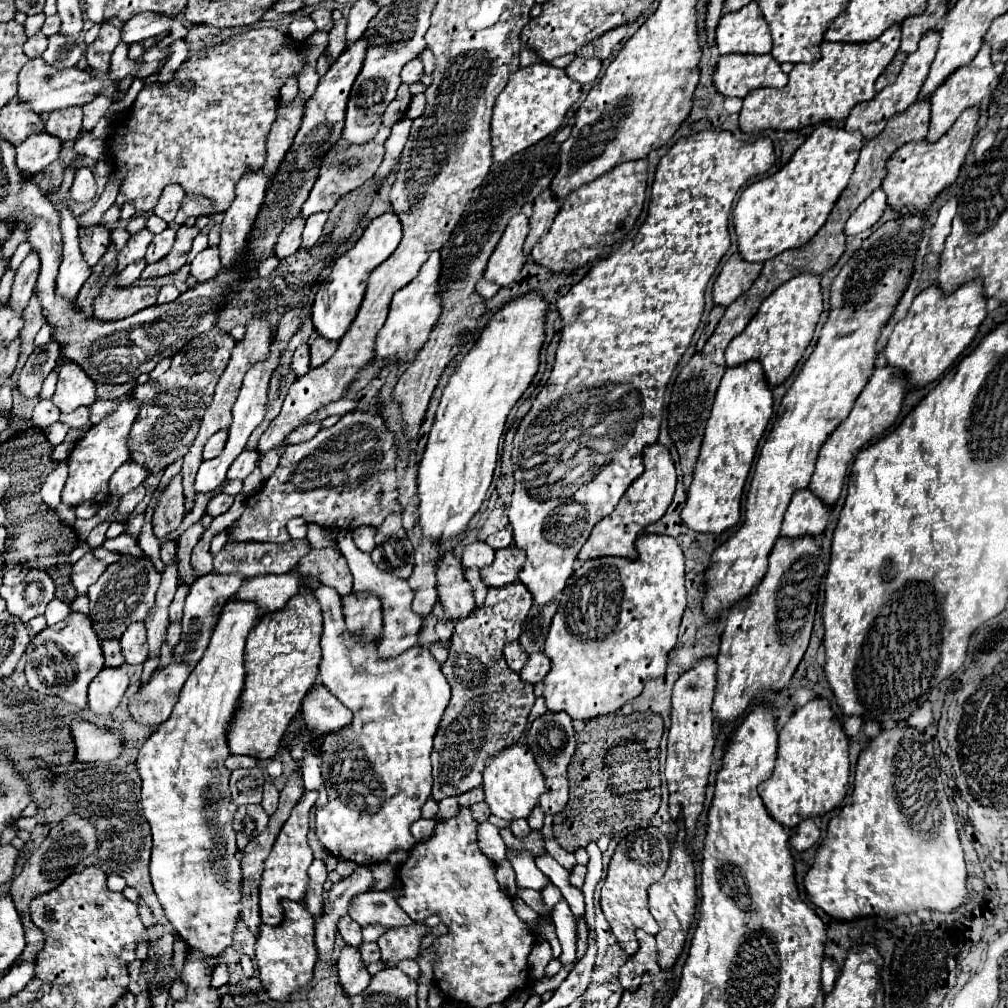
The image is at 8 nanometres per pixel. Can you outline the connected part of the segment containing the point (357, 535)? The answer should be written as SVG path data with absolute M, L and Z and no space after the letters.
M361 526L353 530L353 540L356 546L363 552L371 553L375 548L375 535L377 528L373 526Z

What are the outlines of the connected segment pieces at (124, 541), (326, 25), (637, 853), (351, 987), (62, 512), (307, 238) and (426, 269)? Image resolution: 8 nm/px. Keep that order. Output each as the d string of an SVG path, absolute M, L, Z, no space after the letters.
M122 534L113 539L106 539L102 546L109 551L131 554L131 556L137 556L137 558L145 556L145 558L149 559L137 543L130 536L127 536L127 534Z
M329 8L315 10L315 12L311 14L311 20L315 22L317 30L321 30L321 32L329 32L331 26L333 26L333 18L331 18L331 10L329 10Z
M655 826L637 828L635 832L627 834L613 852L605 884L601 888L601 910L613 934L617 936L619 946L627 954L635 954L639 948L635 938L637 928L643 928L649 934L657 934L659 930L655 918L647 908L647 888L665 874L667 864L669 864L669 840Z
M345 944L345 948L337 958L337 976L339 976L339 984L349 996L361 994L361 990L365 990L371 974L367 972L365 962L361 960L359 948Z
M59 504L57 506L57 514L59 514L59 518L61 518L61 522L65 526L73 526L75 524L75 508L71 508L67 504Z
M317 212L317 214L311 214L307 218L307 224L305 224L305 230L303 230L303 238L301 238L301 250L307 250L313 244L317 244L325 220L327 220L327 212Z
M433 252L429 256L429 260L423 264L421 274L411 280L407 286L403 286L401 290L395 292L393 300L391 300L391 308L389 308L389 316L387 322L383 324L383 328L377 334L377 342L375 342L375 362L407 362L413 356L417 356L417 352L425 346L425 342L429 340L429 334L433 332L439 316L441 316L441 304L437 302L437 278L441 272L441 256L439 252Z

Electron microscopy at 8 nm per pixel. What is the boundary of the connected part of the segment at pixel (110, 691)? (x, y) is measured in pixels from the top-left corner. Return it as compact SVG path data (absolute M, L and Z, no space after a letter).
M103 668L89 684L89 710L97 718L107 718L121 702L129 686L129 676L125 670Z

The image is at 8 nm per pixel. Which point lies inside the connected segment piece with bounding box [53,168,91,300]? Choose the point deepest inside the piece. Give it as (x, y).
(72, 273)

